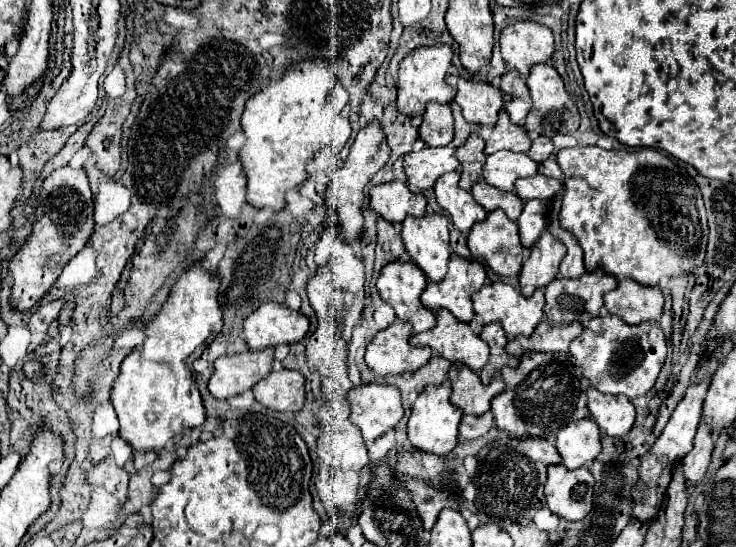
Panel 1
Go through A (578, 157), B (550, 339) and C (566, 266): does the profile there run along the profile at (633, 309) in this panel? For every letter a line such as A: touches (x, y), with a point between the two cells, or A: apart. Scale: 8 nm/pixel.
A: touches (637, 281)
B: apart
C: apart

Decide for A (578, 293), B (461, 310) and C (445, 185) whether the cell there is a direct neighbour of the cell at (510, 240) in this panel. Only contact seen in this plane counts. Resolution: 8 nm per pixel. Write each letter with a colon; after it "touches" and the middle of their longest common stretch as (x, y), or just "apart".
A: apart
B: touches (478, 259)
C: touches (477, 222)

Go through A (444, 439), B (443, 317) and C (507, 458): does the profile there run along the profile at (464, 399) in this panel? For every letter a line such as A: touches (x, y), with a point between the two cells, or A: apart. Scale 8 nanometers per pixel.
A: touches (451, 401)
B: touches (466, 366)
C: apart

